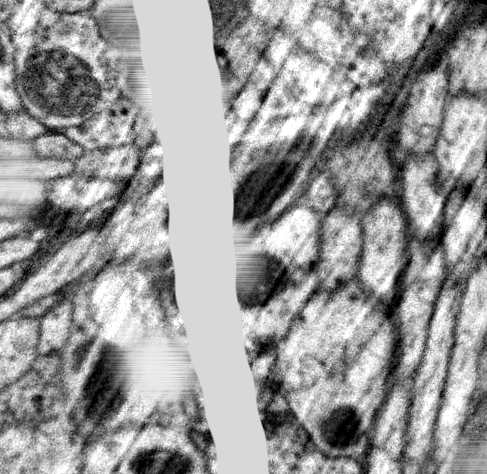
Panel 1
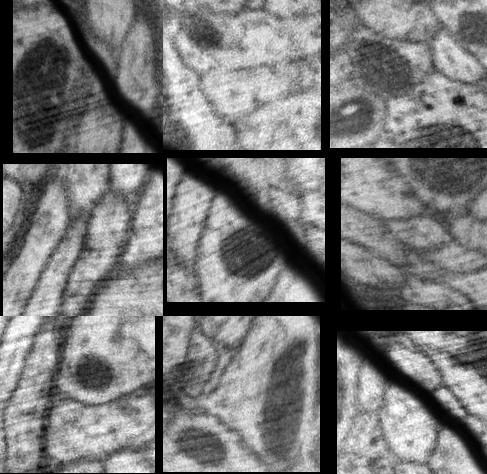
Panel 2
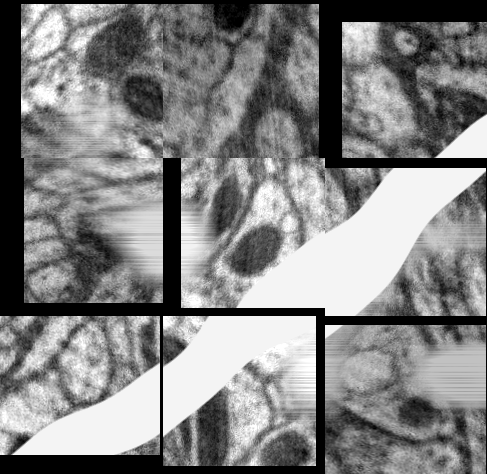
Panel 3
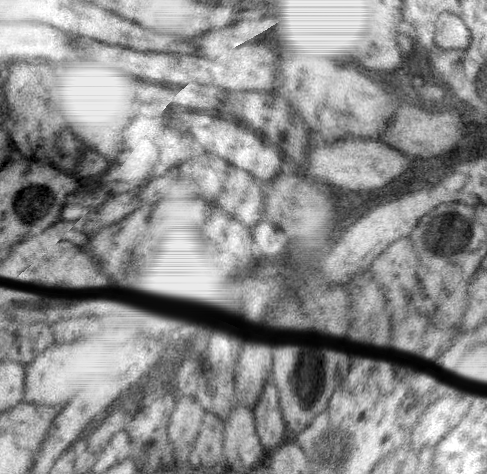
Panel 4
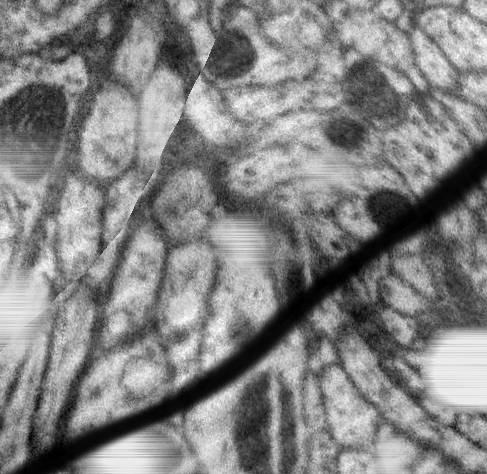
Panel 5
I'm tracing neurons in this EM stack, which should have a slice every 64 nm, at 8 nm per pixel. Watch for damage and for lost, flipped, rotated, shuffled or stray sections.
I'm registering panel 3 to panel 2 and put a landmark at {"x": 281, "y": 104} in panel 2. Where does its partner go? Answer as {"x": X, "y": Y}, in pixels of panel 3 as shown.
{"x": 167, "y": 74}

